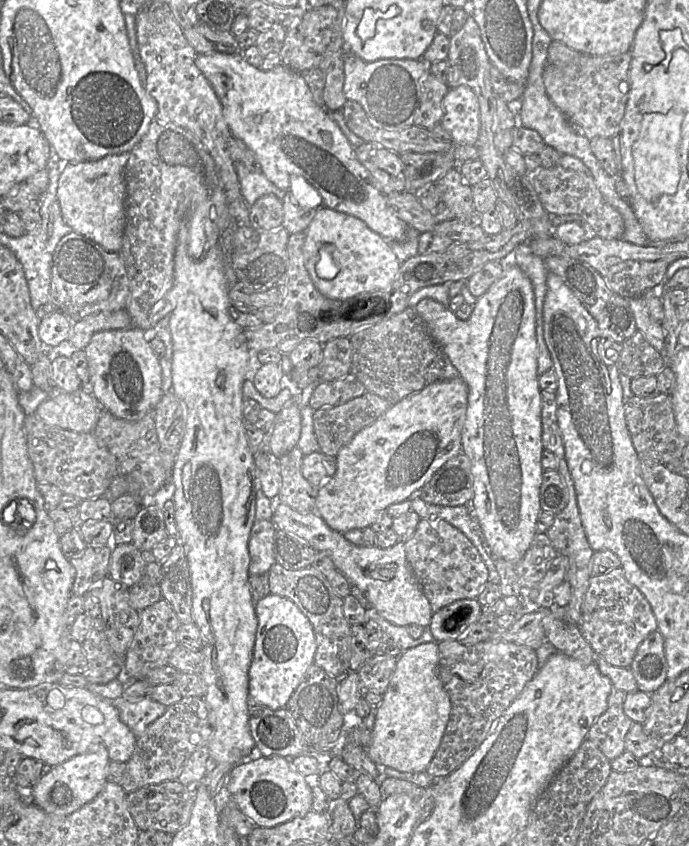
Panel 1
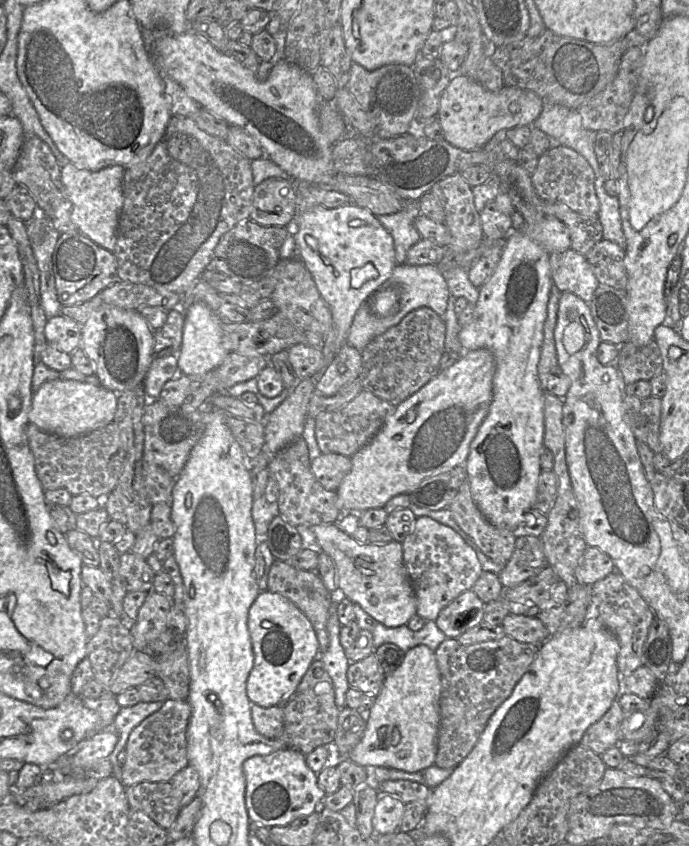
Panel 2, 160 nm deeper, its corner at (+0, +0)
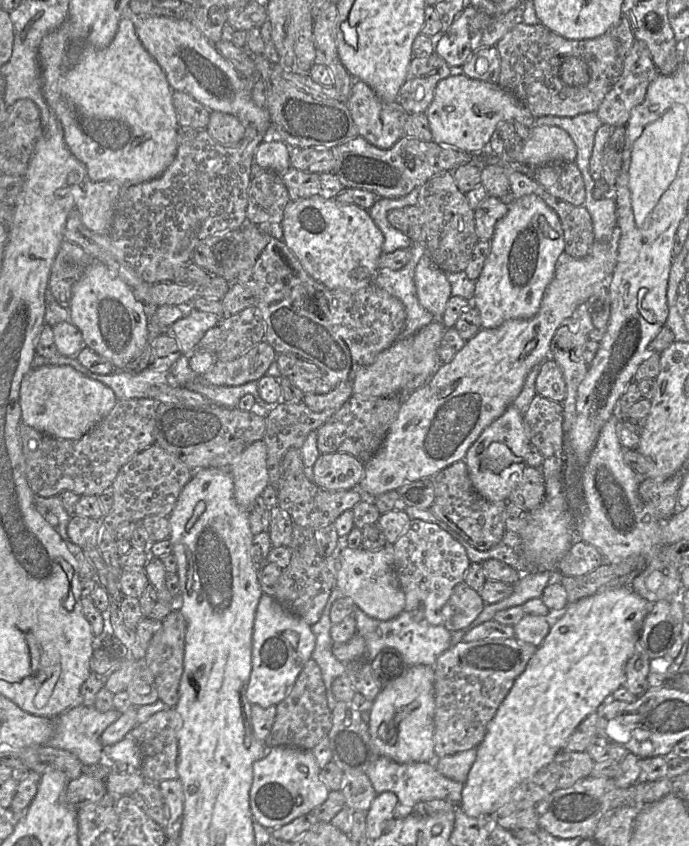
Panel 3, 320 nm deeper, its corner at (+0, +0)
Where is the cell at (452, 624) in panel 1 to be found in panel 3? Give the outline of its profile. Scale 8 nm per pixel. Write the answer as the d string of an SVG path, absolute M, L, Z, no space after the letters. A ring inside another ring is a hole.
M463 580L457 584L442 609L443 625L450 632L468 630L485 606L477 591Z

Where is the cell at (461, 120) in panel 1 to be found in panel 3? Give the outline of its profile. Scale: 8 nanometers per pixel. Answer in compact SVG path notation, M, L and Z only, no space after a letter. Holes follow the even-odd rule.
M464 73L450 75L436 86L434 99L425 111L432 141L467 153L488 152L488 145L501 121L520 122L531 128L536 118L512 93L498 83L472 79Z

